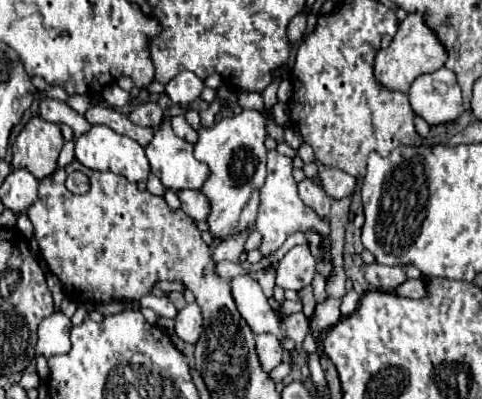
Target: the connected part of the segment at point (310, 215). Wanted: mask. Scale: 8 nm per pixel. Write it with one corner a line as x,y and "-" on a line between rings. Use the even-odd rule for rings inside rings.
275,149
267,151
267,179
265,185
261,187
261,207
259,207
259,215
255,221
255,229
259,229
259,233
263,235
263,243
259,247
261,255
269,255
275,249
279,249
283,245
283,241
293,235
295,231
307,231
307,229
317,229
319,233
327,235
331,233
331,227
325,219
319,219
317,213
313,209
309,209
297,195
297,183
292,175
293,165
291,159
277,153

